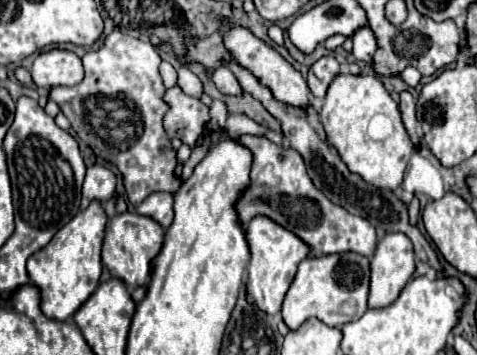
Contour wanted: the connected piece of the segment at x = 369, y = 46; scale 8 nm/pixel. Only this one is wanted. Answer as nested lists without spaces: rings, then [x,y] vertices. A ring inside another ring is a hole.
[[[362,27],[354,33],[352,37],[354,41],[354,49],[352,49],[352,55],[354,59],[358,61],[364,61],[364,63],[370,63],[374,53],[376,53],[376,39],[374,39],[374,33],[368,29],[368,27]]]

